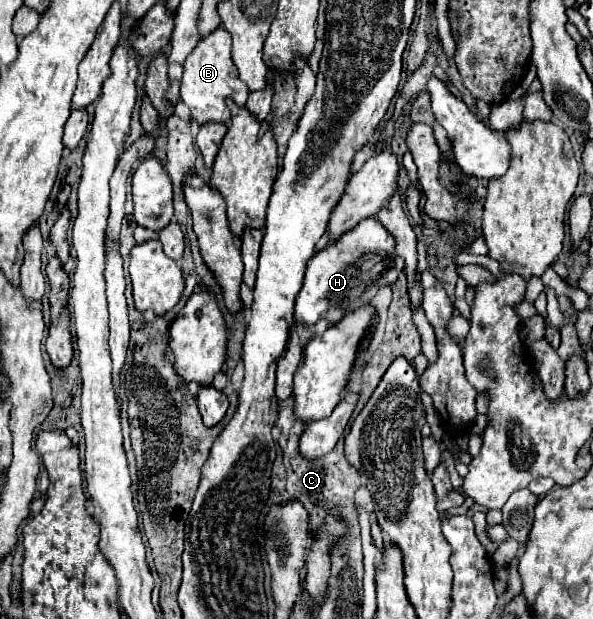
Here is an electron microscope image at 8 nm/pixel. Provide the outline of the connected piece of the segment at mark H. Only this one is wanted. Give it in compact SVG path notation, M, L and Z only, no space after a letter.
M375 216L365 218L309 260L305 282L295 302L295 320L307 326L319 318L325 318L329 324L339 322L347 312L367 306L381 286L393 284L403 266L405 260L395 252L395 238Z

